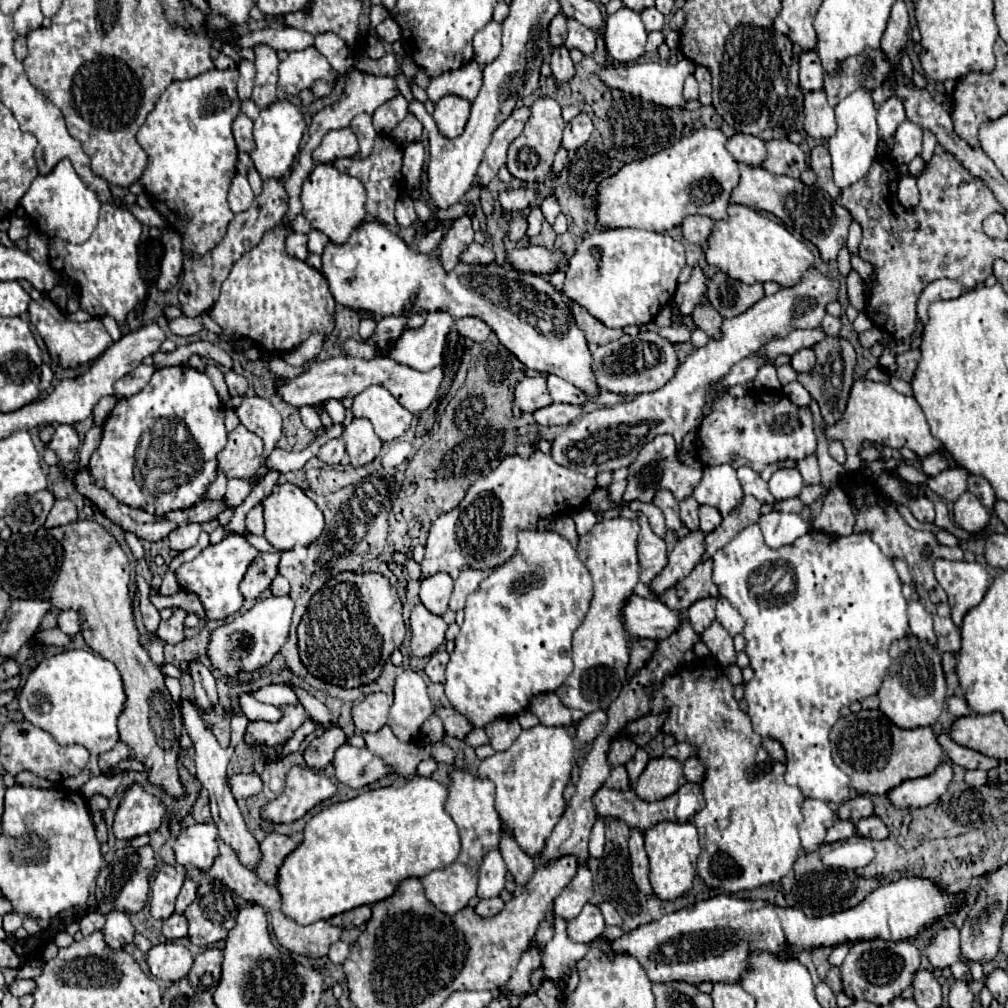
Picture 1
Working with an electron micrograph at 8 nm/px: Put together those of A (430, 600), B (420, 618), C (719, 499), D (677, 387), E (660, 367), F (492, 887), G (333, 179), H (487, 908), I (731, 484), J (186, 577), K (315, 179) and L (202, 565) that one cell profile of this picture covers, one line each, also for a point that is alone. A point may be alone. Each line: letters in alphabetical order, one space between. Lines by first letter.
A
B
C I
D
E
F
G K
H
J L

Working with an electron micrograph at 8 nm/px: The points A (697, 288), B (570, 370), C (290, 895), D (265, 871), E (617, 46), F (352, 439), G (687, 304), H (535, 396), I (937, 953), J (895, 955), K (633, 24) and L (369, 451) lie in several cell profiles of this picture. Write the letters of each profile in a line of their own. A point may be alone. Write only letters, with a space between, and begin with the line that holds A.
A G
B
C
D
E K
F L
H
I
J

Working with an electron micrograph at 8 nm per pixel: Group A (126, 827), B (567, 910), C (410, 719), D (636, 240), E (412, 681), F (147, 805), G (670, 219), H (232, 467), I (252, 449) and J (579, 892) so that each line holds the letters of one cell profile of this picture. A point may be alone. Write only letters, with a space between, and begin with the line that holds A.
A F
B J
C E
D
G
H I

